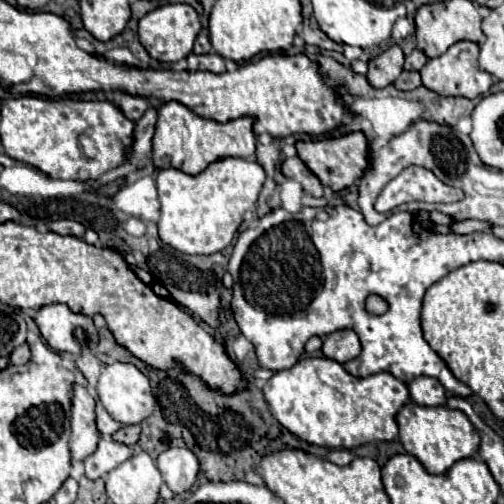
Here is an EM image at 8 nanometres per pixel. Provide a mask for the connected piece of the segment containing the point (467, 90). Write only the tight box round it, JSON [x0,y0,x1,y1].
[422,41,492,97]

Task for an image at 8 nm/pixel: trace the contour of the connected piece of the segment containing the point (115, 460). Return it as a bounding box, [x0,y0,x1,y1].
[84,437,134,479]

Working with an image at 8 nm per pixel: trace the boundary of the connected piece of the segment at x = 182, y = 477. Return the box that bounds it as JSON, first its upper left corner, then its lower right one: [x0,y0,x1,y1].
[156,447,198,495]

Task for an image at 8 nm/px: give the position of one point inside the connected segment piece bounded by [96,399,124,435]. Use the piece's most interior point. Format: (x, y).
(106, 425)

